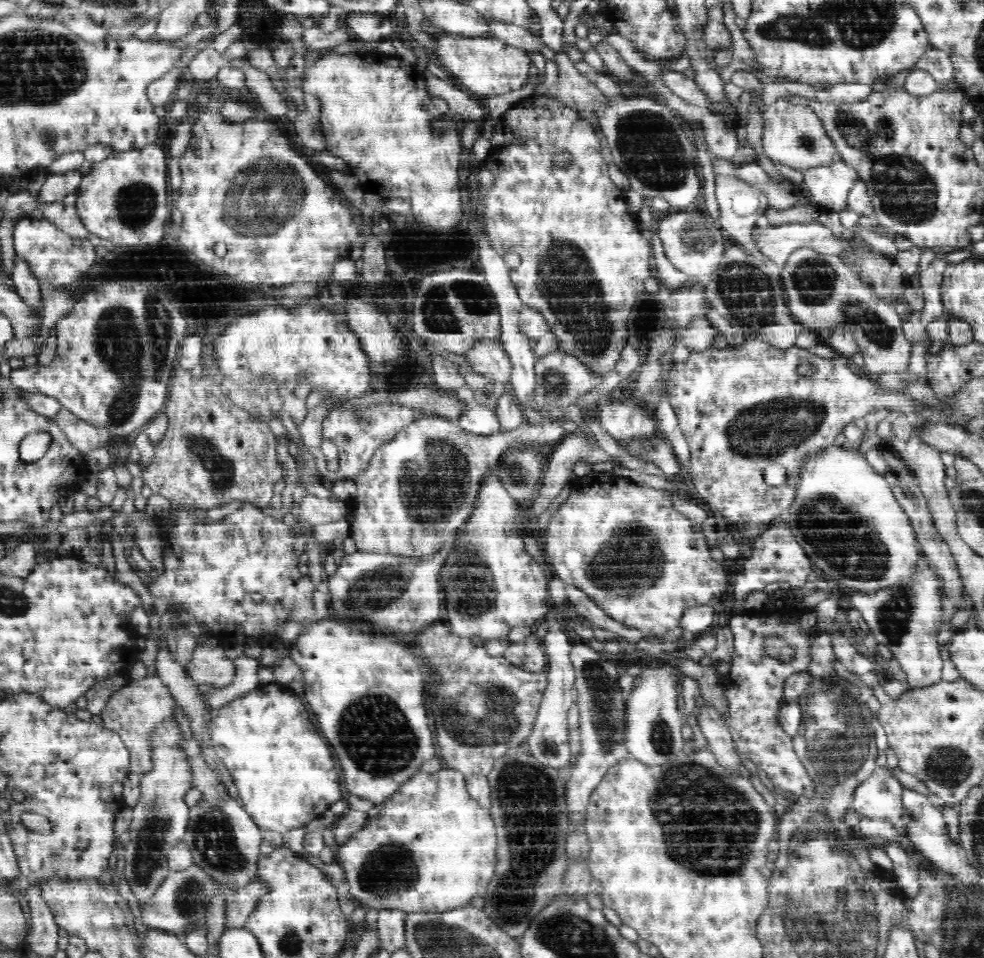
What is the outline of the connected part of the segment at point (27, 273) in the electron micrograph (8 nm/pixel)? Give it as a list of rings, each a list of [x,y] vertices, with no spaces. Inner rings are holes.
[[[18,255],[15,256],[15,266],[12,274],[13,290],[18,293],[18,297],[24,303],[30,305],[36,314],[40,314],[41,292],[39,281],[36,279],[34,272],[30,271],[28,263],[22,261]]]

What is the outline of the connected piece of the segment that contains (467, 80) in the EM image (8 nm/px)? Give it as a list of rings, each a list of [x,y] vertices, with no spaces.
[[[430,27],[424,31],[430,32],[430,36],[435,38],[433,53],[436,54],[440,67],[456,80],[457,85],[464,84],[466,90],[489,98],[495,94],[508,94],[526,85],[530,72],[527,51],[510,46],[494,37],[455,36],[448,31]]]

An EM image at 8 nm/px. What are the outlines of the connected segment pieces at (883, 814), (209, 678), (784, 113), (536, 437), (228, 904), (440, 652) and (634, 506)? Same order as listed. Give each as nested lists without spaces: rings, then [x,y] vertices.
[[[877,767],[854,793],[850,809],[858,816],[883,819],[894,824],[905,822],[904,788],[888,767]]]
[[[211,637],[202,645],[196,644],[186,669],[198,685],[208,684],[211,690],[228,686],[236,676],[235,664],[224,655],[224,646]]]
[[[784,97],[776,104],[768,104],[764,110],[764,154],[784,166],[790,168],[812,169],[830,166],[837,159],[834,141],[825,131],[820,117],[808,105],[796,106],[788,104]]]
[[[555,413],[560,419],[550,421],[545,416],[541,425],[525,423],[508,432],[496,432],[478,435],[464,430],[457,419],[448,419],[438,415],[422,415],[410,422],[390,442],[386,442],[376,450],[368,468],[353,478],[356,484],[356,496],[345,503],[353,506],[354,520],[349,523],[349,536],[354,540],[359,552],[366,550],[390,550],[390,554],[430,554],[430,550],[438,550],[446,538],[454,538],[458,530],[468,520],[474,510],[476,496],[480,492],[482,482],[494,472],[499,458],[505,452],[520,447],[538,447],[540,444],[557,443],[566,436],[562,428],[564,417]]]
[[[254,880],[228,895],[225,898],[225,928],[244,927],[248,916],[266,890],[268,885],[264,881]]]
[[[432,624],[414,642],[422,644],[421,650],[430,661],[438,660],[436,668],[442,666],[442,675],[446,676],[442,690],[438,688],[436,696],[428,702],[430,716],[438,735],[439,757],[443,766],[462,772],[466,778],[487,777],[493,770],[494,762],[500,761],[512,748],[525,746],[531,736],[537,712],[547,687],[547,674],[544,671],[520,670],[507,658],[492,658],[482,646],[470,644],[470,640],[460,638],[450,632],[446,624]]]
[[[616,476],[610,482],[602,482],[602,484],[594,484],[586,490],[574,490],[569,492],[568,500],[565,500],[552,514],[547,530],[545,532],[544,541],[541,544],[544,556],[547,562],[550,562],[550,567],[554,568],[556,576],[562,580],[565,586],[576,586],[582,592],[587,594],[587,597],[594,602],[598,602],[598,606],[616,622],[622,622],[624,626],[641,630],[649,639],[661,639],[668,630],[675,626],[680,626],[682,615],[692,608],[692,606],[713,605],[718,601],[722,594],[729,588],[726,584],[730,584],[726,580],[726,570],[722,564],[718,564],[716,559],[712,559],[710,548],[706,542],[704,533],[702,532],[702,524],[686,518],[684,514],[676,511],[672,505],[672,493],[669,491],[648,488],[648,486],[638,486],[634,481],[626,477]]]

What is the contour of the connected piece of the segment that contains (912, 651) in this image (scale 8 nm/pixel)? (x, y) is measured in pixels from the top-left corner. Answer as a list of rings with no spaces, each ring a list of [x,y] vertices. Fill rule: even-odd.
[[[922,552],[916,570],[916,584],[912,590],[878,590],[872,594],[854,592],[850,596],[852,606],[862,614],[878,643],[892,650],[893,658],[898,660],[907,675],[910,689],[924,689],[942,680],[942,662],[938,645],[938,630],[942,628],[942,596],[940,582],[932,571],[932,565]]]

